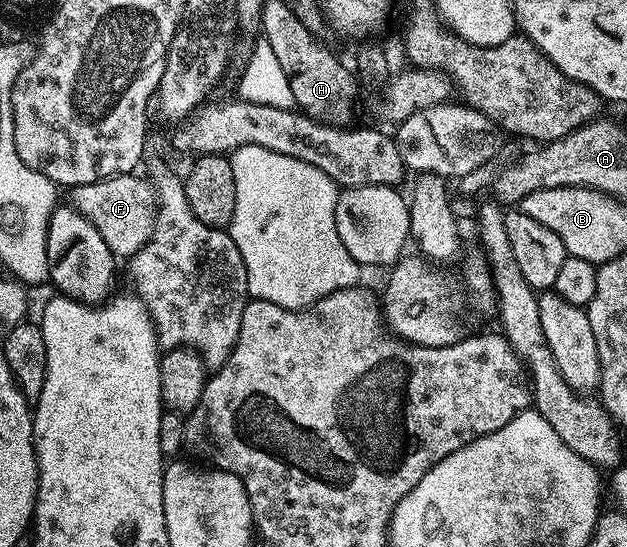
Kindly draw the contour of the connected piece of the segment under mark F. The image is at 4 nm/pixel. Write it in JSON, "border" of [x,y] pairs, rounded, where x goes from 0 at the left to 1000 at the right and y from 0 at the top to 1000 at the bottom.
{"border":[[[219,316],[193,318],[147,336],[121,340],[110,349],[110,367],[118,382],[134,395],[134,402],[145,406],[159,431],[166,431],[166,446],[172,446],[188,475],[206,475],[217,461],[223,461],[223,453],[236,446],[252,402],[249,349],[231,324],[220,324]]]}

